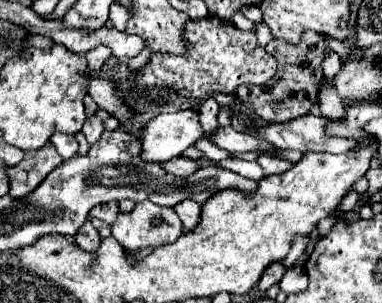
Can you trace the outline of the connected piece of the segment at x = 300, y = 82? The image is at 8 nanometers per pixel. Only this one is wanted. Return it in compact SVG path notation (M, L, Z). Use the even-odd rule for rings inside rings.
M305 32L303 40L299 46L291 46L283 40L273 38L267 44L267 52L273 54L279 62L279 70L275 74L275 78L271 78L271 82L267 84L243 84L239 86L237 94L239 98L253 106L255 112L271 122L285 122L291 118L299 118L305 116L309 112L315 110L317 106L317 96L319 96L319 82L323 82L323 60L331 54L331 48L327 46L325 38L317 32Z

